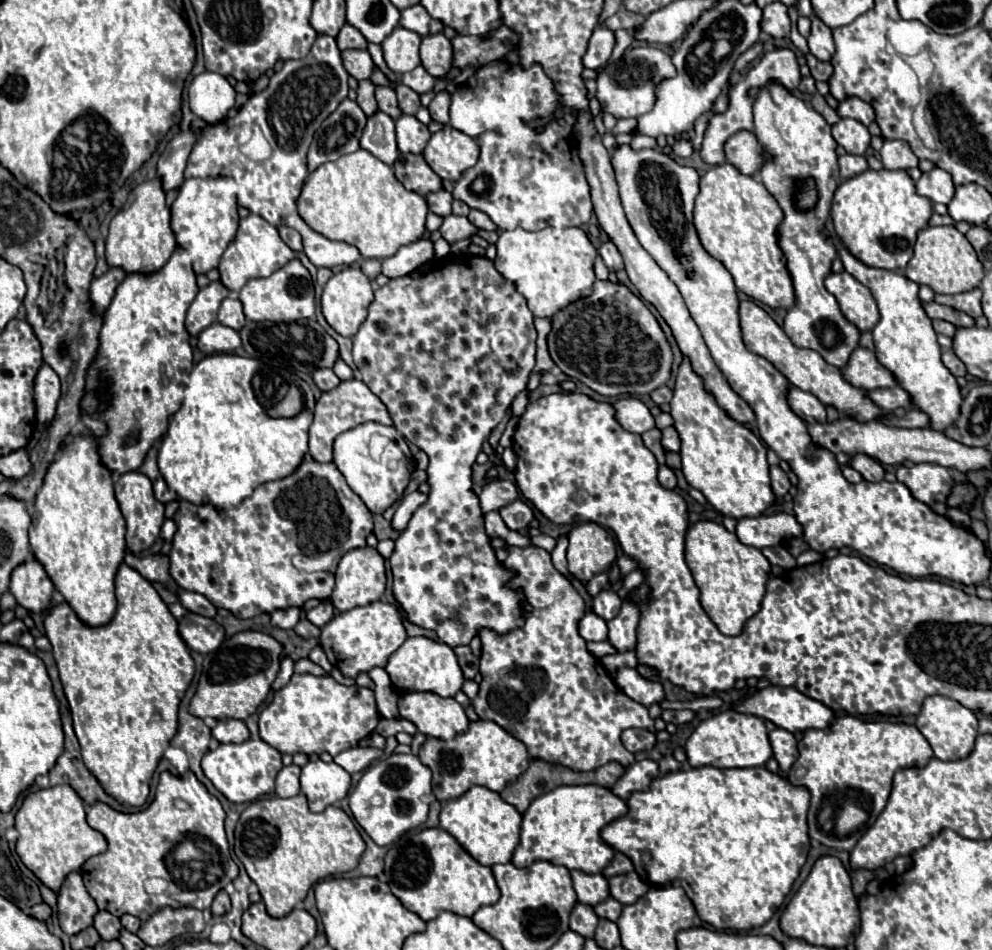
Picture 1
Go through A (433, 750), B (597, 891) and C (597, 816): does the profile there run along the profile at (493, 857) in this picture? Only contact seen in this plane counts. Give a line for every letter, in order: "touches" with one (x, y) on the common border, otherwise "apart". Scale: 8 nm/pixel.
A: touches (469, 788)
B: apart
C: touches (518, 838)

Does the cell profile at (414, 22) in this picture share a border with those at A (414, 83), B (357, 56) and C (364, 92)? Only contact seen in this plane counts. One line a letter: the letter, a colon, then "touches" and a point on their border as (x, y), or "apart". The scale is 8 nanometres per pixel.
A: apart
B: apart
C: apart

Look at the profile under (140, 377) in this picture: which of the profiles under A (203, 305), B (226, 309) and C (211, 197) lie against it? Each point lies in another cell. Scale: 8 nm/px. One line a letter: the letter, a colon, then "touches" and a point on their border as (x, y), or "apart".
A: touches (186, 312)
B: apart
C: touches (190, 257)

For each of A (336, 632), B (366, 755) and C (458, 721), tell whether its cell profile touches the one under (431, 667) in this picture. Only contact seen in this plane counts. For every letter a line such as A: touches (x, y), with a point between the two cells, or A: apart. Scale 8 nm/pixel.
A: touches (395, 650)
B: apart
C: touches (426, 690)

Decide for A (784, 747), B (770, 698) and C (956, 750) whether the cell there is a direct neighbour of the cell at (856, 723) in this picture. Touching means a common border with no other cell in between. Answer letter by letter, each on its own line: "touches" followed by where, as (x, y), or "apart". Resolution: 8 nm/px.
A: touches (798, 753)
B: touches (821, 728)
C: touches (925, 739)

